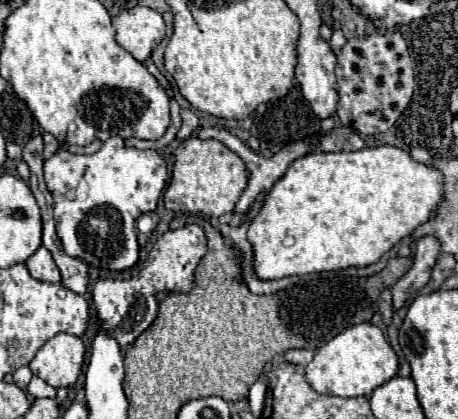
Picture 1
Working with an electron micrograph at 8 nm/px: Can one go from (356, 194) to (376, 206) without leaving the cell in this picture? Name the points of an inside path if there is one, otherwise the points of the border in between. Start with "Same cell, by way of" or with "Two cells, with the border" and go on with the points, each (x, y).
Same cell, by way of (362, 207)

